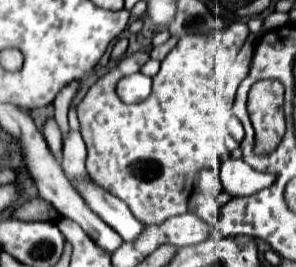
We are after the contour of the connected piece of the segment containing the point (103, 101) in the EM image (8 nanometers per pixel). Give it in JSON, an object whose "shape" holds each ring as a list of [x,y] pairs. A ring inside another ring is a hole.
{"shape":[[[232,23],[226,31],[214,33],[210,37],[186,35],[176,43],[176,47],[162,61],[162,67],[154,77],[150,99],[136,105],[122,103],[116,95],[116,83],[122,77],[118,71],[110,69],[102,79],[98,79],[90,87],[82,103],[76,107],[82,137],[88,147],[86,171],[90,179],[102,189],[106,189],[108,193],[122,199],[138,221],[146,225],[162,225],[166,219],[186,213],[198,169],[218,165],[220,155],[230,157],[230,151],[224,145],[224,139],[228,133],[228,123],[234,117],[234,113],[226,97],[228,95],[226,77],[228,77],[232,59],[238,55],[248,33],[250,31],[246,23]]]}

